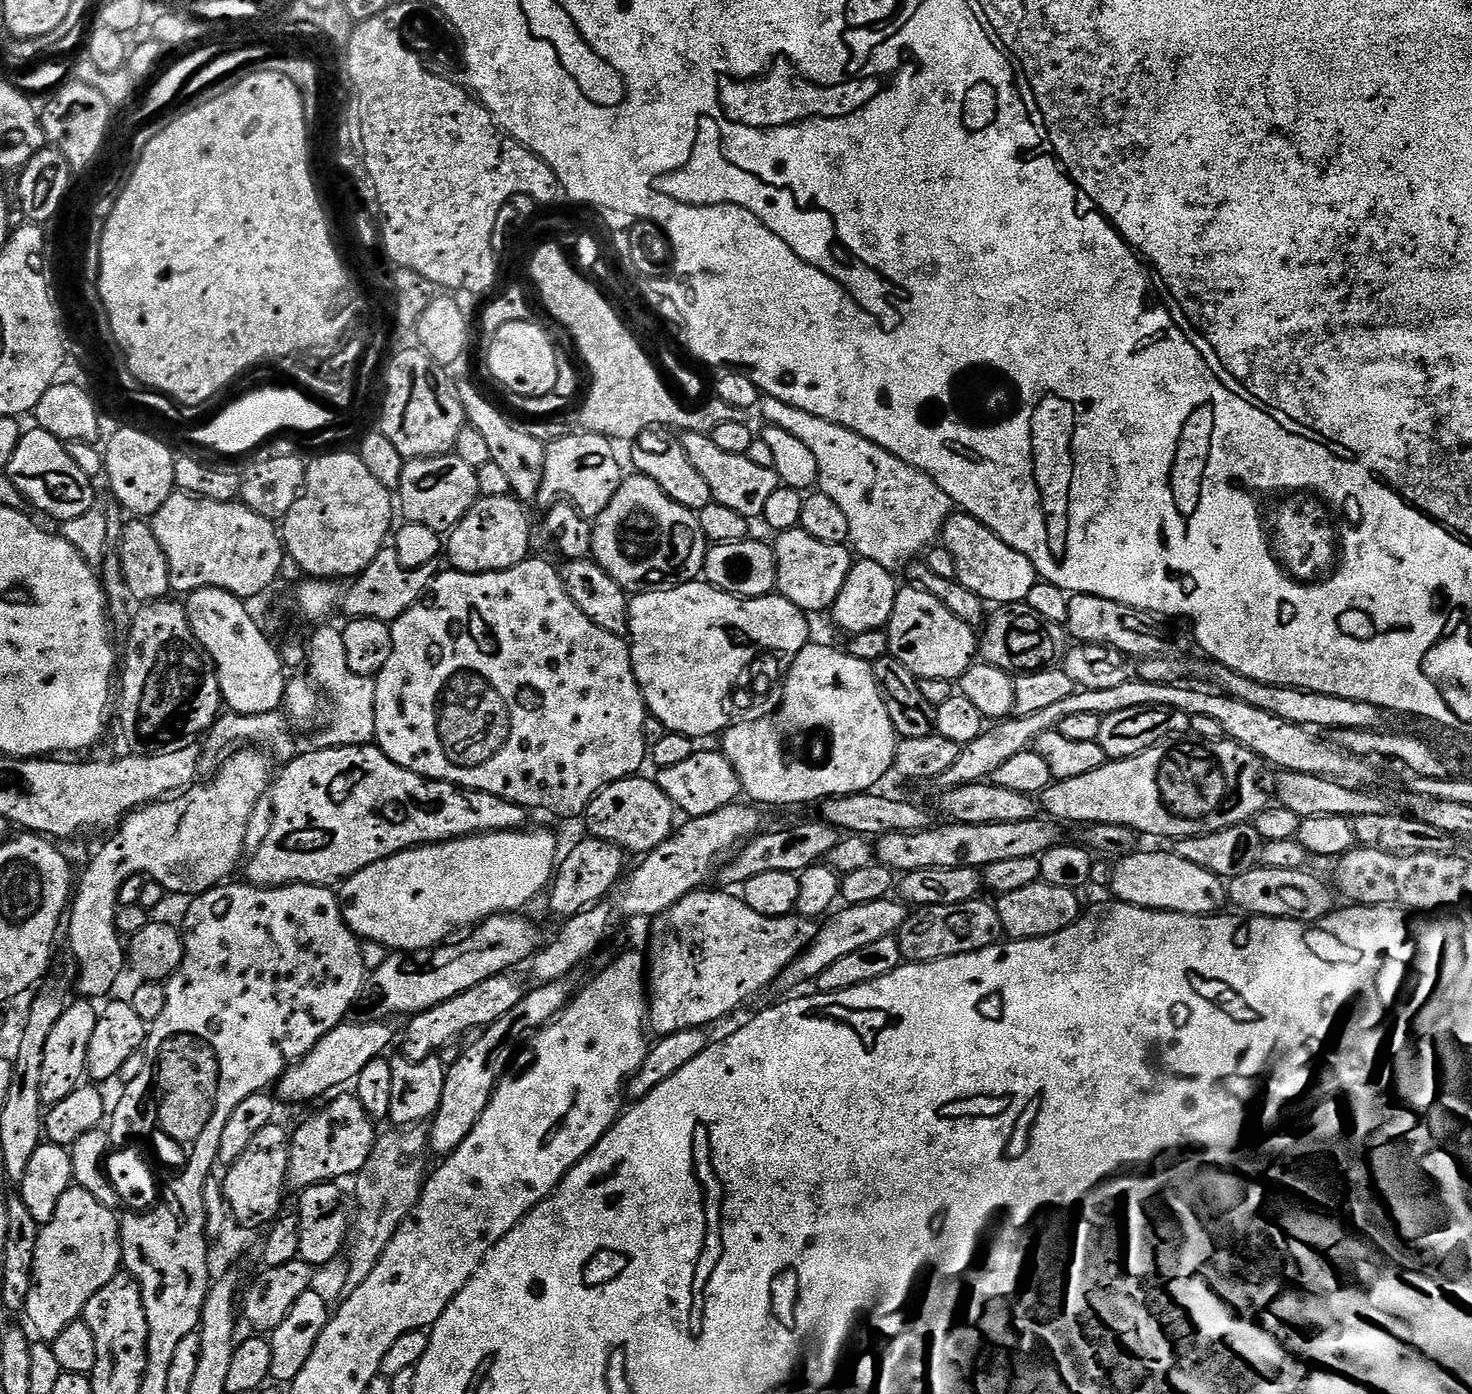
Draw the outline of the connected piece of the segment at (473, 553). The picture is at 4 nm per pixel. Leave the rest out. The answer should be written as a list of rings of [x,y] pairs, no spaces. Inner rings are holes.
[[[511,495],[502,498],[485,496],[458,522],[446,536],[446,560],[457,572],[501,572],[529,559],[532,528],[528,525],[525,505]]]

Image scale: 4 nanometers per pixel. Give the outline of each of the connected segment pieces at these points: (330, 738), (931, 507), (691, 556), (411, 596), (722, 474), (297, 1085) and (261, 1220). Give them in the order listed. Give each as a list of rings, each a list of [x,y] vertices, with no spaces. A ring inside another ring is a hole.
[[[334,624],[319,625],[307,643],[306,670],[310,681],[330,698],[330,716],[326,726],[312,736],[315,749],[341,748],[373,743],[376,737],[376,682],[373,677],[354,674],[346,659],[342,630]]]
[[[764,396],[758,412],[773,428],[794,434],[814,454],[818,461],[819,491],[838,502],[850,525],[850,548],[861,560],[878,562],[889,570],[915,561],[932,540],[941,535],[945,522],[953,515],[952,499],[925,472],[902,462],[894,454],[882,450],[874,442],[859,436],[854,430],[814,418],[806,410],[798,410],[773,396]]]
[[[639,474],[625,475],[621,479],[614,498],[610,498],[610,506],[595,517],[592,526],[591,559],[614,578],[626,590],[656,592],[660,588],[677,588],[680,584],[691,584],[704,571],[704,559],[710,547],[707,538],[702,534],[699,515],[691,512],[686,506],[678,506],[658,486],[658,482],[650,482],[650,478]]]
[[[382,551],[365,572],[361,572],[349,583],[352,585],[346,588],[342,596],[343,611],[348,611],[347,615],[352,618],[361,616],[389,622],[397,620],[399,616],[406,614],[406,610],[425,599],[437,575],[436,564],[427,564],[421,568],[404,568],[398,562],[395,551]]]
[[[684,432],[682,443],[694,470],[706,478],[706,486],[710,486],[715,503],[730,506],[730,510],[738,510],[738,514],[742,514],[749,522],[755,521],[755,516],[756,519],[763,517],[770,494],[781,487],[778,474],[773,468],[758,466],[750,462],[748,456],[726,454],[726,450],[714,446],[711,435],[706,432]]]
[[[388,1020],[367,1022],[345,1022],[330,1030],[297,1064],[291,1064],[278,1081],[278,1096],[281,1101],[289,1100],[298,1104],[306,1100],[316,1100],[335,1093],[343,1084],[351,1085],[362,1074],[362,1069],[374,1058],[384,1056],[396,1036],[395,1023]],[[336,1088],[336,1089],[335,1089]],[[328,1092],[328,1093],[327,1093]],[[284,1099],[284,1100],[283,1100]]]
[[[279,1123],[268,1124],[258,1134],[246,1150],[242,1150],[242,1158],[227,1169],[222,1176],[224,1200],[231,1219],[235,1220],[241,1229],[256,1228],[259,1224],[268,1226],[281,1213],[280,1203],[284,1200],[288,1182],[288,1146],[289,1133],[279,1128]]]

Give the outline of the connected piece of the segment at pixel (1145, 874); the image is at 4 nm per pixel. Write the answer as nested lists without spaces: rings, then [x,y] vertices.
[[[1137,850],[1115,861],[1110,872],[1110,885],[1117,901],[1139,908],[1154,908],[1158,912],[1181,912],[1187,916],[1211,916],[1226,904],[1226,884],[1221,877],[1186,862],[1175,851],[1143,852]]]

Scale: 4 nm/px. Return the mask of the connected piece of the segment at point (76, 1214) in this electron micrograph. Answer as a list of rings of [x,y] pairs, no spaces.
[[[73,1186],[58,1198],[58,1210],[54,1210],[54,1218],[49,1224],[39,1229],[36,1238],[36,1248],[32,1251],[31,1279],[34,1281],[32,1291],[28,1293],[24,1302],[23,1315],[28,1316],[32,1323],[31,1331],[37,1332],[39,1339],[51,1342],[84,1314],[86,1302],[106,1286],[121,1271],[122,1257],[120,1255],[120,1220],[113,1209],[100,1204],[90,1190]]]

